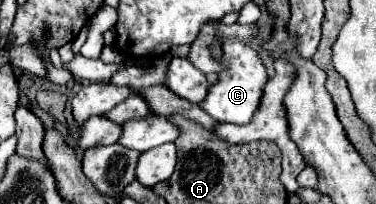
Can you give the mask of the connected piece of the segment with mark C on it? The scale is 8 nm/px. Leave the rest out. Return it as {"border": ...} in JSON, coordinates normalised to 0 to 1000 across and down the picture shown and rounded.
{"border":[[[598,191],[593,201],[593,319],[598,338],[582,358],[577,407],[556,417],[551,475],[529,515],[577,603],[630,603],[630,613],[662,603],[678,534],[689,525],[699,417],[710,407],[710,358],[689,289],[689,260],[657,230],[636,191]]]}

